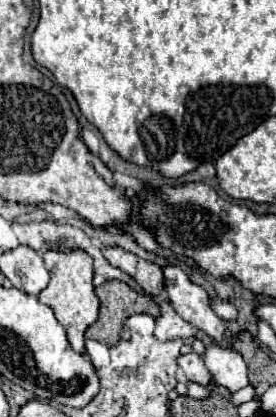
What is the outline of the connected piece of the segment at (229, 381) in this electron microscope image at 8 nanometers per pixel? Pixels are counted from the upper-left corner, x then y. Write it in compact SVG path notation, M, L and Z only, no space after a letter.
M211 345L207 347L203 359L213 379L229 391L237 391L247 385L247 365L237 351Z

